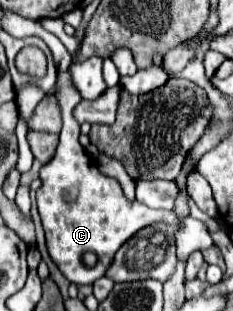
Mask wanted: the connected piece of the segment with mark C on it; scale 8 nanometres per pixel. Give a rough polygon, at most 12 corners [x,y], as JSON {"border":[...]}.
{"border":[[71,74],[63,128],[41,166],[37,208],[67,280],[93,284],[155,222],[181,258],[211,248],[203,222],[127,200],[79,144]]}

